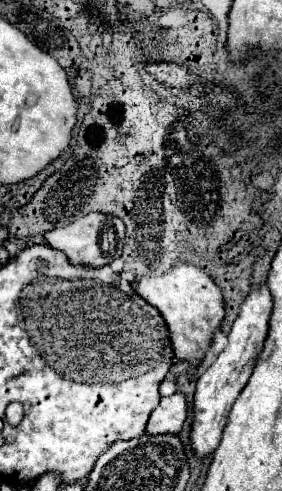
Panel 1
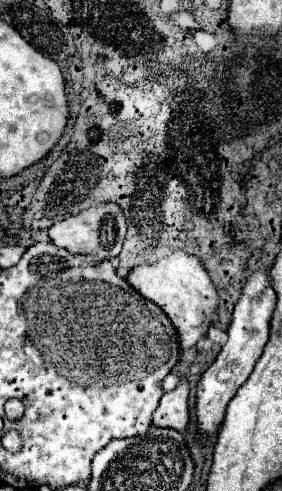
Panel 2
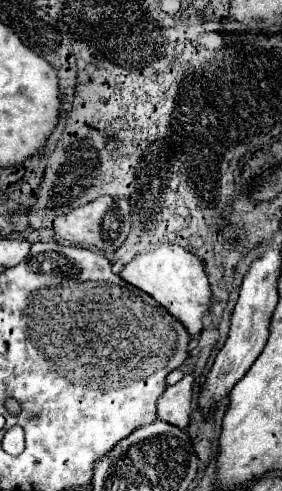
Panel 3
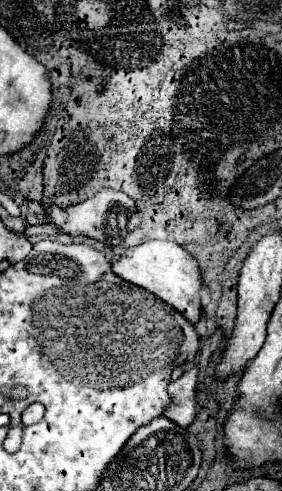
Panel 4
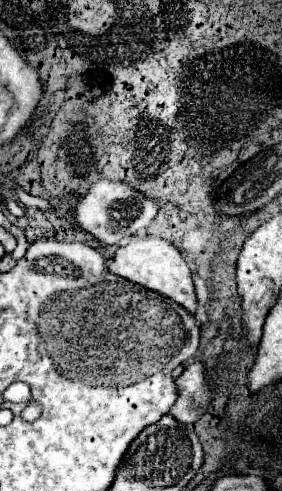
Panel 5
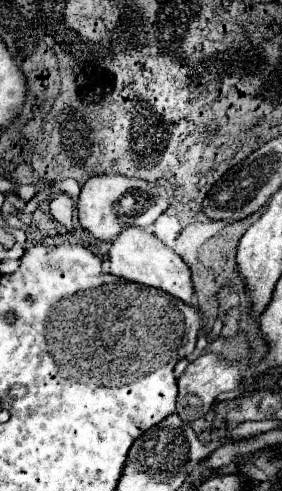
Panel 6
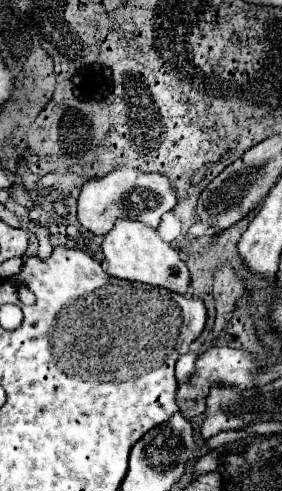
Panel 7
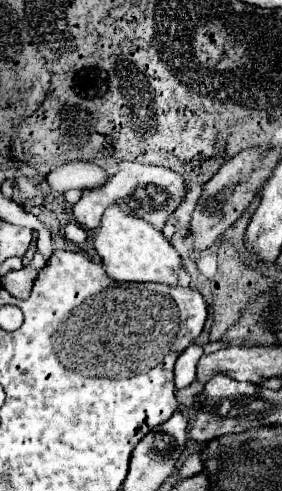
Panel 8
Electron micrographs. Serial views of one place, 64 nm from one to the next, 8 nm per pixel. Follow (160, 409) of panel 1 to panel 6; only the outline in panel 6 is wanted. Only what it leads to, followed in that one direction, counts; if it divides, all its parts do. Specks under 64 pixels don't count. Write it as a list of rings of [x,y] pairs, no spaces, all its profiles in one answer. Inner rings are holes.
[[[204,354],[200,358],[196,358],[186,372],[178,378],[178,404],[176,404],[176,414],[184,420],[184,422],[194,422],[198,418],[202,418],[212,404],[216,402],[216,396],[228,390],[234,390],[240,384],[242,372],[240,366],[226,360],[226,358],[218,358],[216,354]]]

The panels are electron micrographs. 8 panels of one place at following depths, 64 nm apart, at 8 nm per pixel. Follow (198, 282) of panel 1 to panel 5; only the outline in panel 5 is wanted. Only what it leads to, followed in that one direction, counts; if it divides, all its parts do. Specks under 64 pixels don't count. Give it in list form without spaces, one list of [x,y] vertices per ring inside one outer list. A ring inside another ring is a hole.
[[[140,238],[130,240],[126,246],[120,246],[116,250],[116,256],[112,258],[112,264],[108,264],[108,270],[116,276],[122,276],[134,284],[140,284],[148,290],[154,290],[162,294],[164,298],[174,300],[182,308],[186,308],[190,314],[196,312],[198,300],[194,294],[194,282],[192,282],[192,270],[188,262],[182,258],[182,254],[162,238]]]

